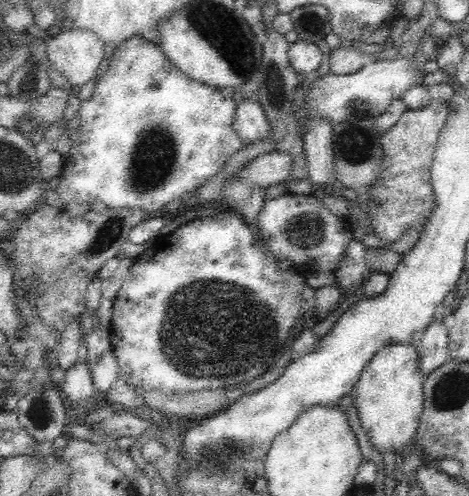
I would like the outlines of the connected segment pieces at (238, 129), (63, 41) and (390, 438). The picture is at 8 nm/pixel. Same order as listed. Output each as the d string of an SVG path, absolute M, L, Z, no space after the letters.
M239 100L235 111L234 131L243 139L244 144L265 139L271 126L262 104L257 100Z
M63 27L46 40L50 68L66 76L67 86L75 92L89 80L95 80L98 65L107 57L105 46L85 28Z
M414 345L378 350L361 372L356 384L354 407L370 444L380 453L395 453L415 438L424 407L424 379Z

